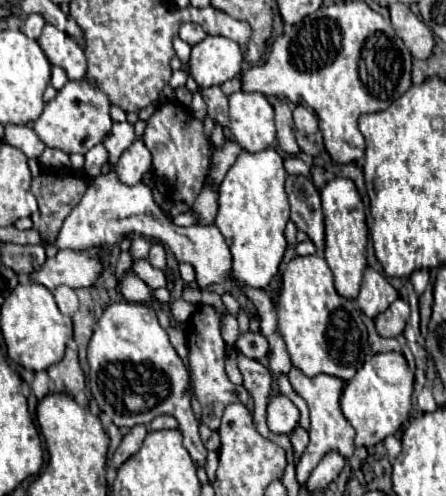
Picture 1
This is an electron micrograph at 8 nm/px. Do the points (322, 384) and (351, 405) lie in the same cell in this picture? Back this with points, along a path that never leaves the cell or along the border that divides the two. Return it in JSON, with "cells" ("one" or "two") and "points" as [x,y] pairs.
{"cells":"two","points":[[345,381],[340,398],[340,406],[346,420],[356,430],[354,442],[357,447]]}

